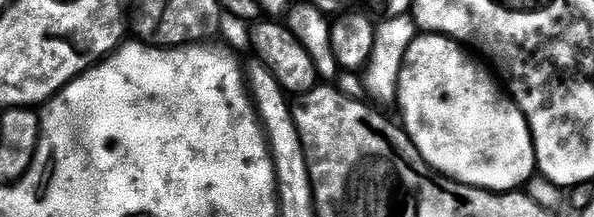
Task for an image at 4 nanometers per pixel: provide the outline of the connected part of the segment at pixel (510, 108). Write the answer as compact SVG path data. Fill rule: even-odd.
M417 34L400 64L396 99L404 114L402 126L414 141L418 153L422 153L424 160L435 171L457 179L459 183L481 187L484 191L515 191L523 188L523 183L538 171L528 122L524 120L524 113L512 96L502 93L501 84L494 78L493 72L487 66L479 67L474 60L468 59L467 54L469 52L461 44L447 35Z

